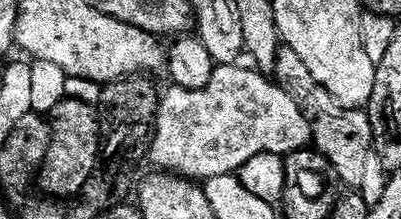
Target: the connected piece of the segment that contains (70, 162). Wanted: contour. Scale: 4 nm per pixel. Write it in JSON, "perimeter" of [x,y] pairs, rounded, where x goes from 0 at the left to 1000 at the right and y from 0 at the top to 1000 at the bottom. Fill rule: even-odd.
{"perimeter":[[[162,447],[130,493],[120,530],[130,603],[130,658],[120,676],[120,712],[95,772],[90,849],[112,900],[147,913],[192,909],[209,840],[219,840],[219,804],[234,795],[254,699],[254,543],[237,475],[209,457]]]}

